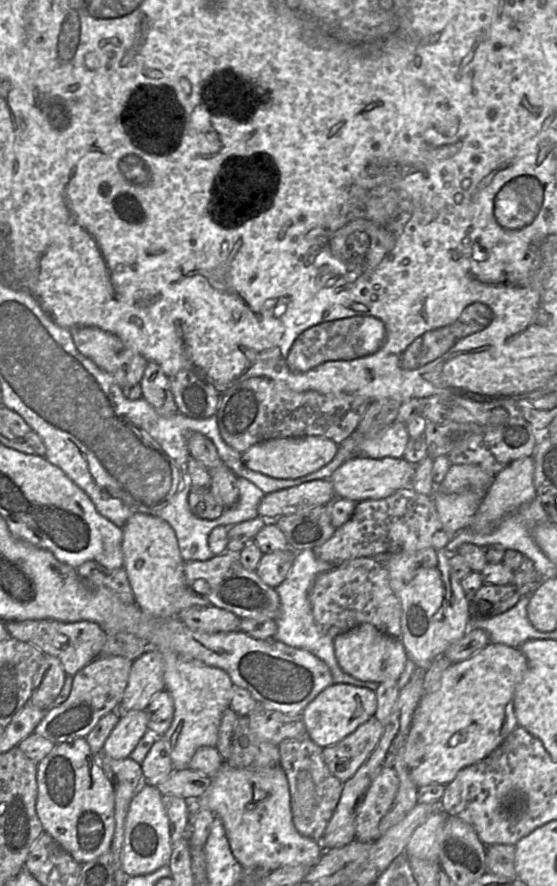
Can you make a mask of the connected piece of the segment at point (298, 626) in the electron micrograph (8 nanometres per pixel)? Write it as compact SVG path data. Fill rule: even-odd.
M306 549L296 553L288 576L278 587L274 588L280 598L281 611L279 617L275 620L277 632L273 636L273 640L281 641L291 647L304 649L324 661L331 671L334 684L347 683L376 692L379 686L378 683L358 680L341 669L335 657L333 639L322 634L315 623L309 594L316 578L333 567L335 565L318 559L313 549Z

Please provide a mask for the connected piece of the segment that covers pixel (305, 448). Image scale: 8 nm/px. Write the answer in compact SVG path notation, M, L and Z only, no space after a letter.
M321 436L277 438L254 444L242 453L247 468L277 479L296 479L311 474L330 463L338 451L338 444Z

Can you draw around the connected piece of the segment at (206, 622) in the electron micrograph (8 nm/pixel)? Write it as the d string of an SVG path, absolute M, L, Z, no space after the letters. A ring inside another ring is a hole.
M208 606L205 608L186 608L179 612L178 618L191 630L205 633L240 631L241 618L232 612Z

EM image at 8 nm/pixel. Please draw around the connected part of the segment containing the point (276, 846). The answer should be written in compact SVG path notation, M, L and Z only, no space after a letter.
M224 761L206 791L192 802L193 812L208 809L220 817L234 857L243 868L314 867L325 852L321 842L303 836L294 823L289 783L280 765L262 769L234 768Z

